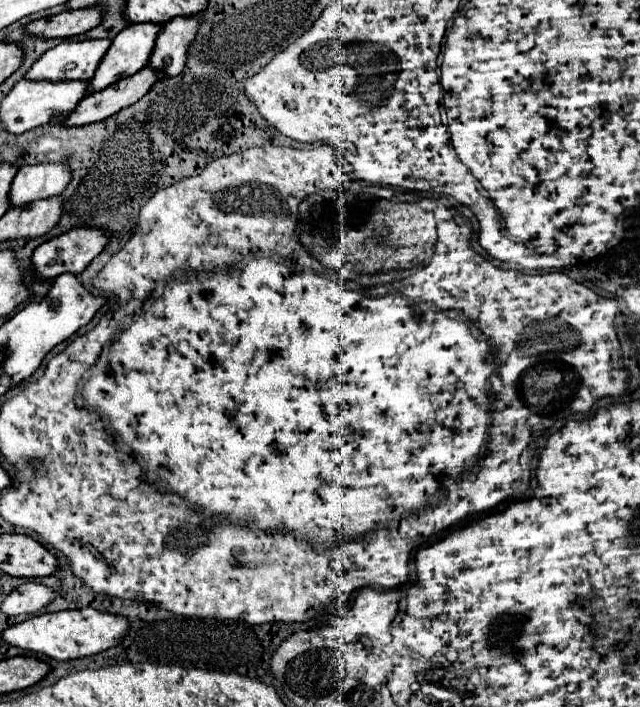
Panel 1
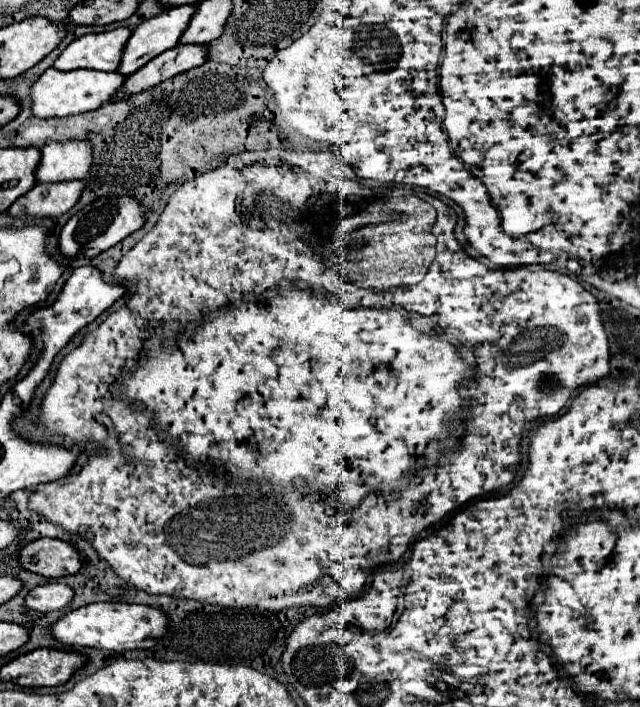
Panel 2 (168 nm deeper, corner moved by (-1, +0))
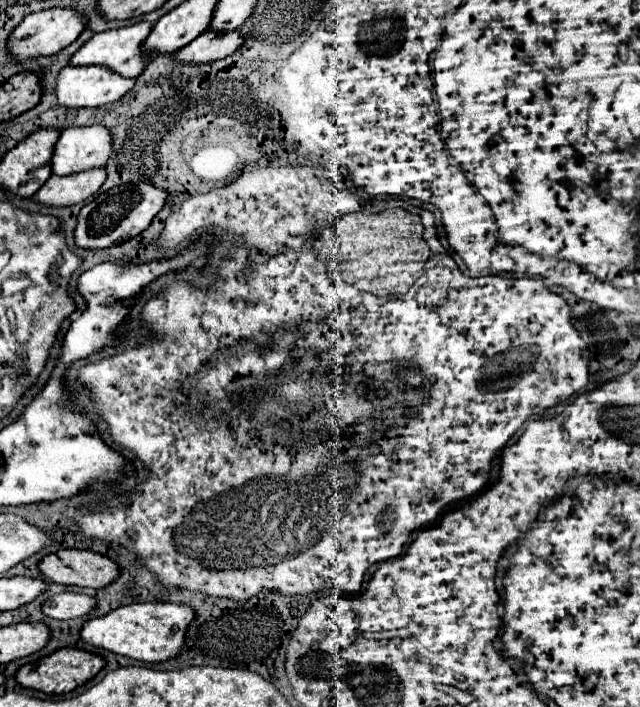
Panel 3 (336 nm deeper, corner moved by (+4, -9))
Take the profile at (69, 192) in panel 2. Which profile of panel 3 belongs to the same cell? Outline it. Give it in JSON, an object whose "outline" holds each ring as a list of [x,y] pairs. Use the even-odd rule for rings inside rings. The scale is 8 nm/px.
{"outline":[[[106,168],[84,170],[68,176],[50,176],[46,184],[36,192],[36,200],[48,206],[74,206],[96,194],[106,180]]]}

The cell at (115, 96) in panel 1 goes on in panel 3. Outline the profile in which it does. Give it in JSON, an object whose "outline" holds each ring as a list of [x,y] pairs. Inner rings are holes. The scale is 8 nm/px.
{"outline":[[[212,30],[202,32],[192,44],[176,52],[180,62],[214,62],[234,54],[244,44],[244,36],[238,30],[228,34],[216,34]]]}

